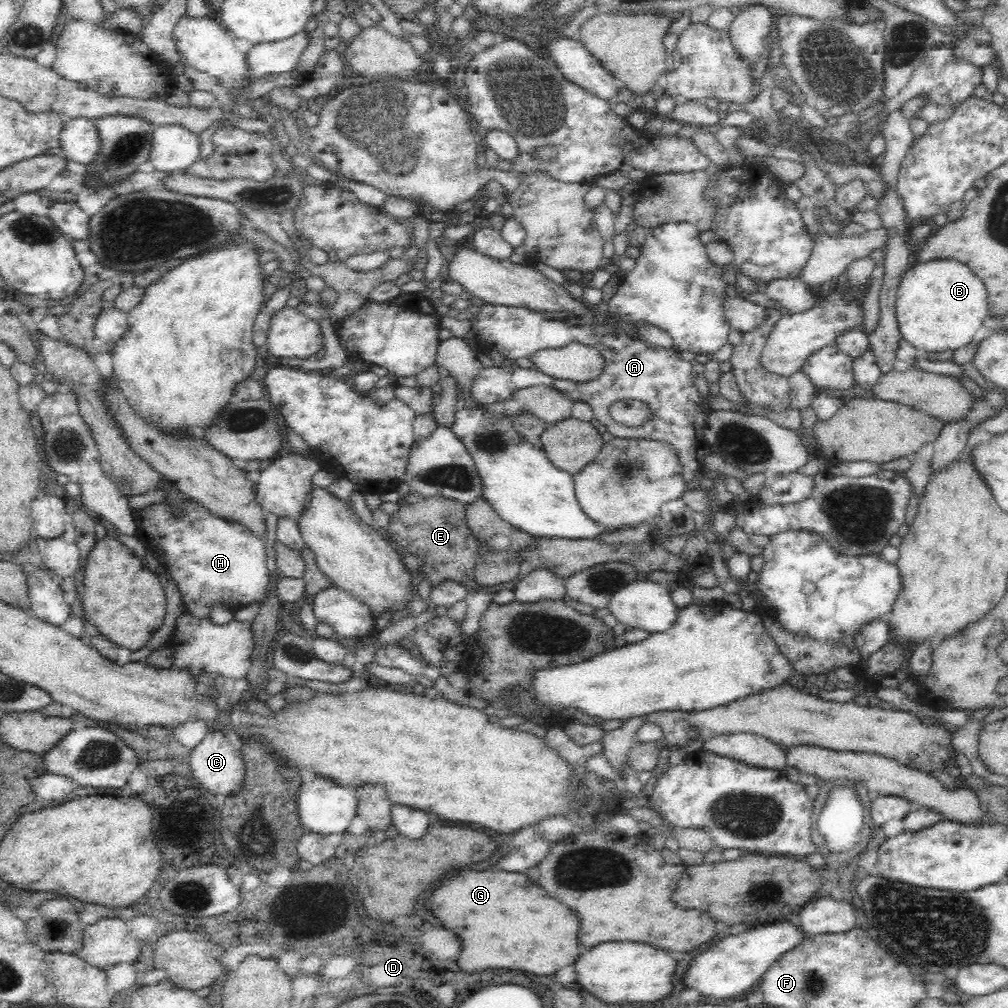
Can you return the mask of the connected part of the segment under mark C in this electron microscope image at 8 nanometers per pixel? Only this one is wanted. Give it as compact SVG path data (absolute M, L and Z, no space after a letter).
M219 728L211 730L202 741L191 749L189 758L191 773L210 792L214 792L214 794L234 794L236 790L240 790L240 784L244 780L244 761L236 742L224 731Z

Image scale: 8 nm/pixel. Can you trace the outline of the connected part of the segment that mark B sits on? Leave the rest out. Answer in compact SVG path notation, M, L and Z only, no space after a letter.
M954 259L912 263L900 281L895 300L895 314L903 340L912 344L923 355L955 352L972 342L982 322L990 314L988 293L984 283L972 273L972 269Z

